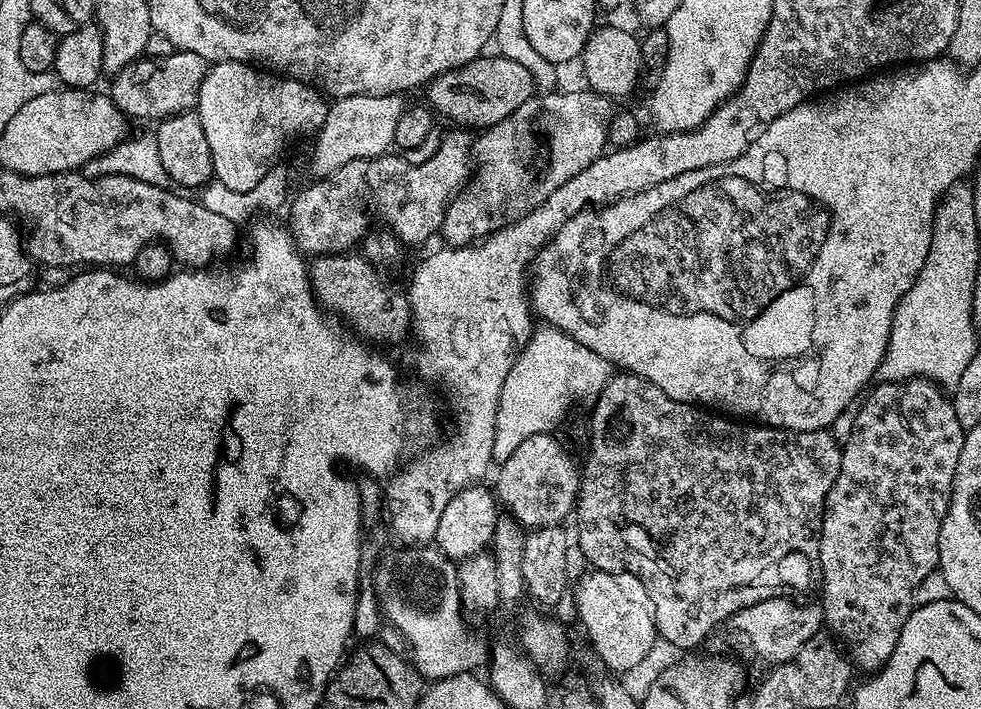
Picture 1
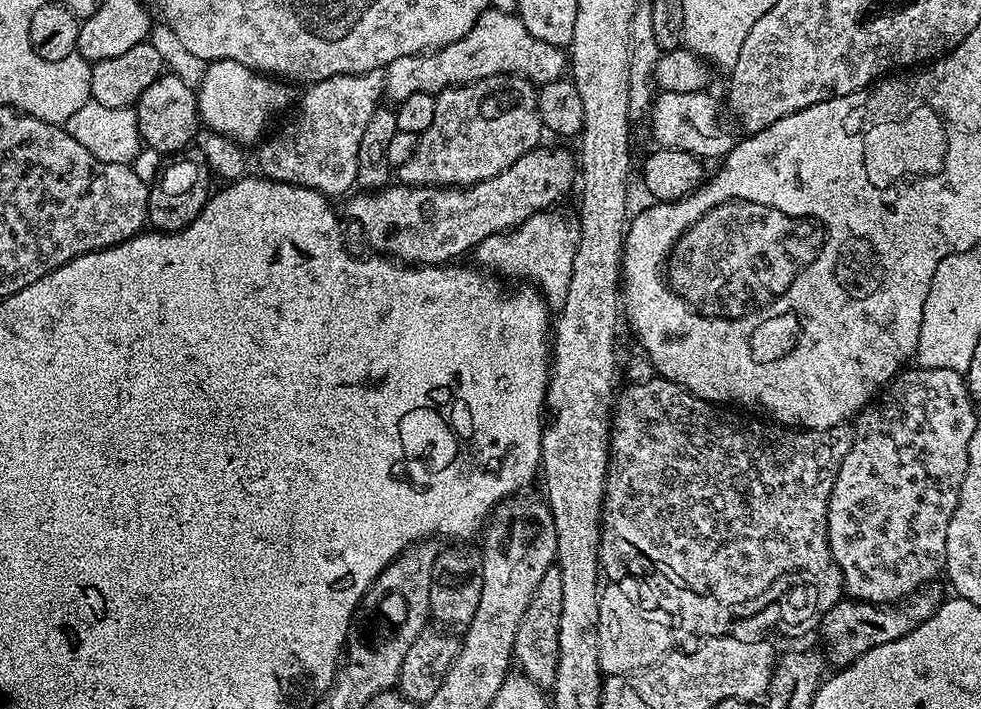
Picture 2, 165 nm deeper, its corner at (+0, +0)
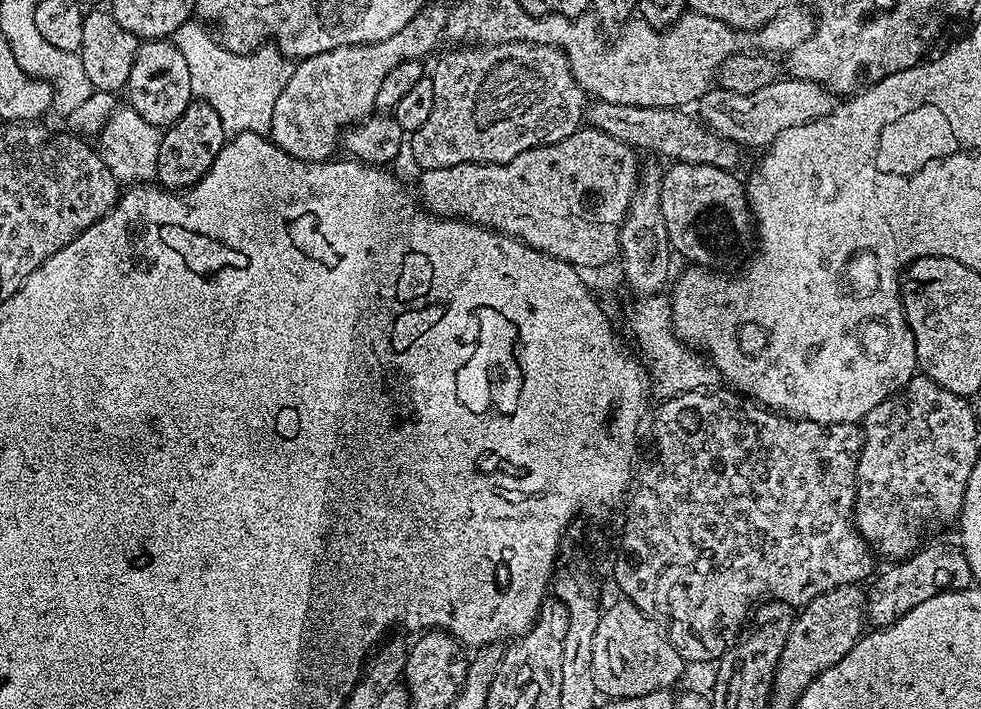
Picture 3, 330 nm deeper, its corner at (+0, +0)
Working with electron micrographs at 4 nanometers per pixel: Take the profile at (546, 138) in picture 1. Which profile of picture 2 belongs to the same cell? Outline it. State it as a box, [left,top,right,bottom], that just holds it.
[650,90,738,158]

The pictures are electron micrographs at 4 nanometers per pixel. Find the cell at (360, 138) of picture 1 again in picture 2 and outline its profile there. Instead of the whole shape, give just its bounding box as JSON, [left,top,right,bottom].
[383,10,566,102]

